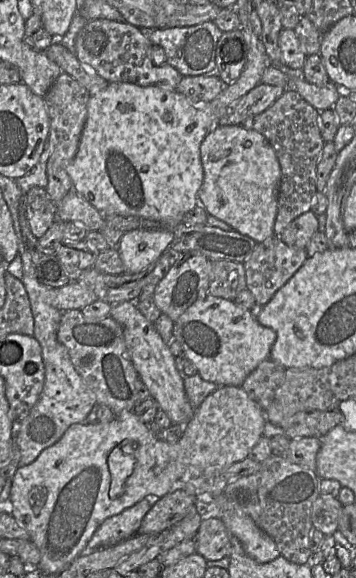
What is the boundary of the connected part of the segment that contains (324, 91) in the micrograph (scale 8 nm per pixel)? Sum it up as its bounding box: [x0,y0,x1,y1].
[289,76,340,112]

